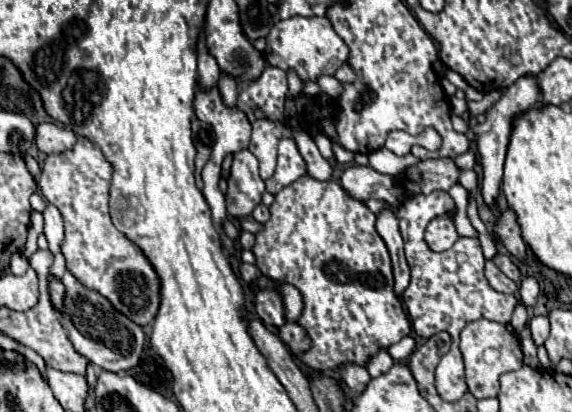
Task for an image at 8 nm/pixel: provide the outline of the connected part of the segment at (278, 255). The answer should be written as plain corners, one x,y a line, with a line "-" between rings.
304,174
276,194
270,214
270,220
264,224
266,228
256,234
252,252
256,256
256,266
264,276
288,282
304,296
304,312
298,324
302,324
312,338
312,348
302,354
302,362
308,368
332,370
336,374
340,366
348,362
366,368
378,350
396,344
412,332
402,302
394,292
390,254
386,252
386,244
374,228
376,216
366,208
364,202
344,192
338,182
320,182
310,174

